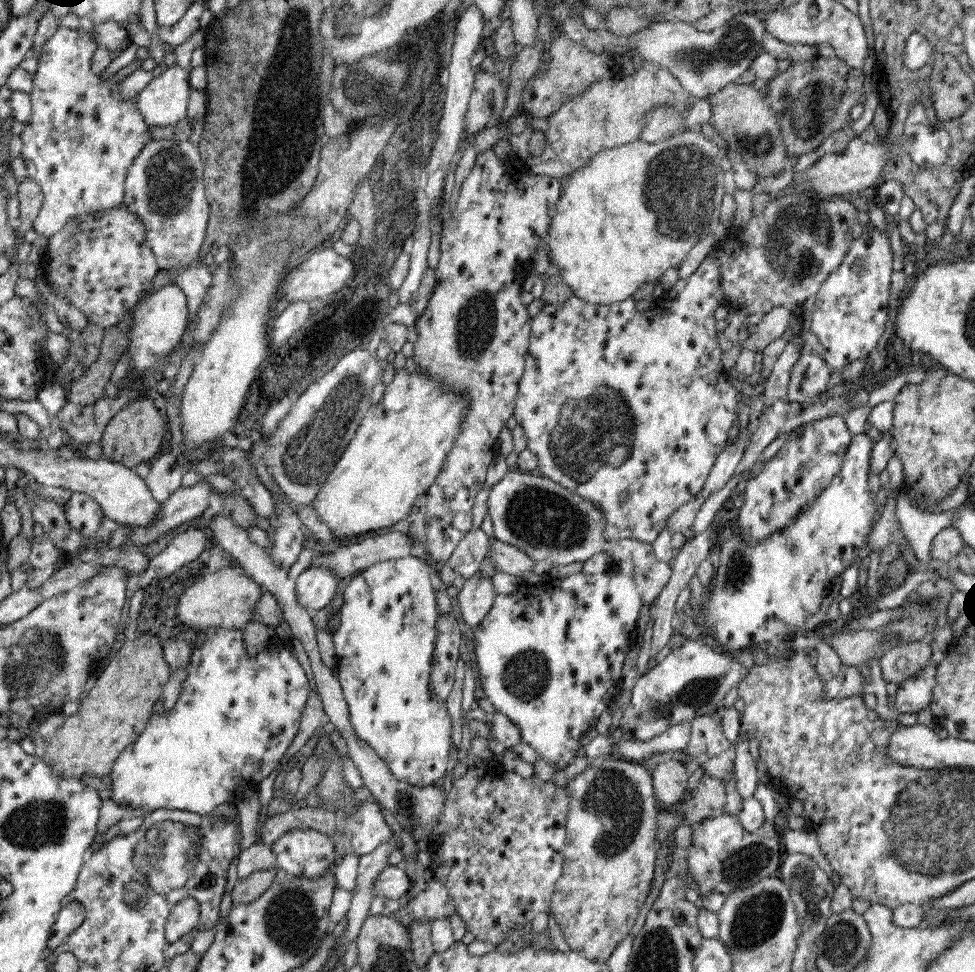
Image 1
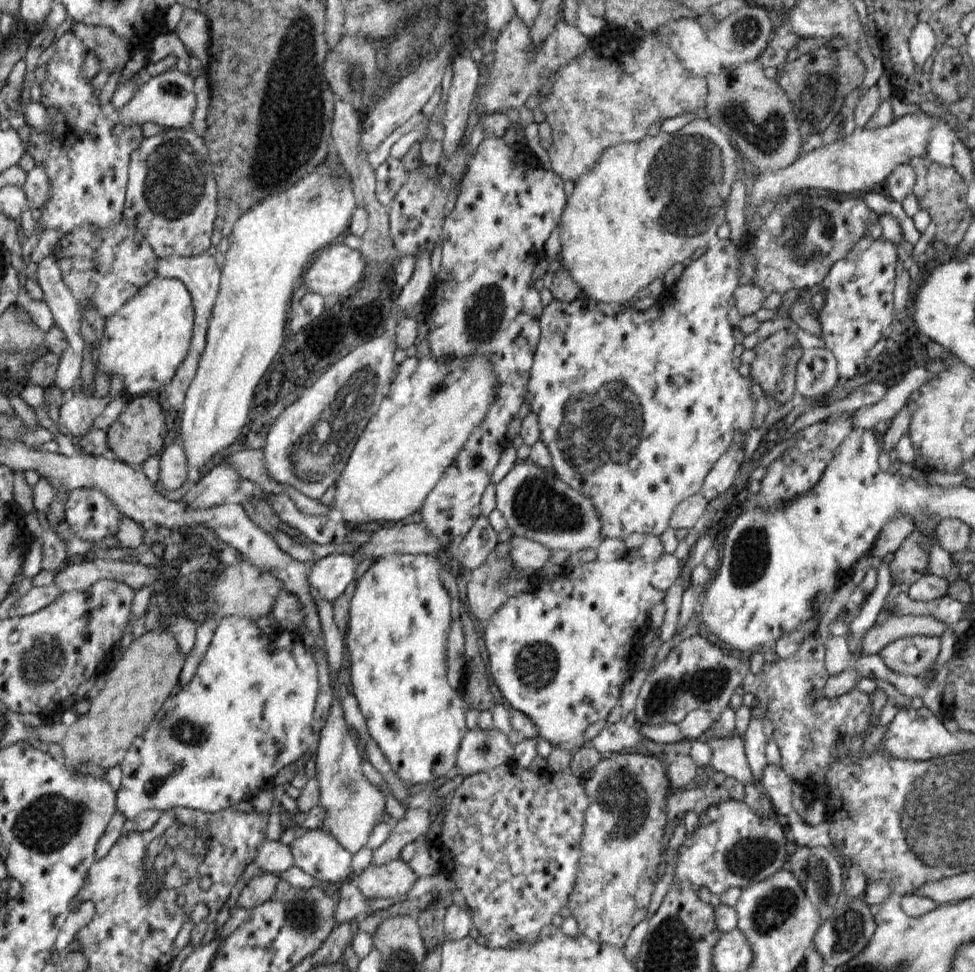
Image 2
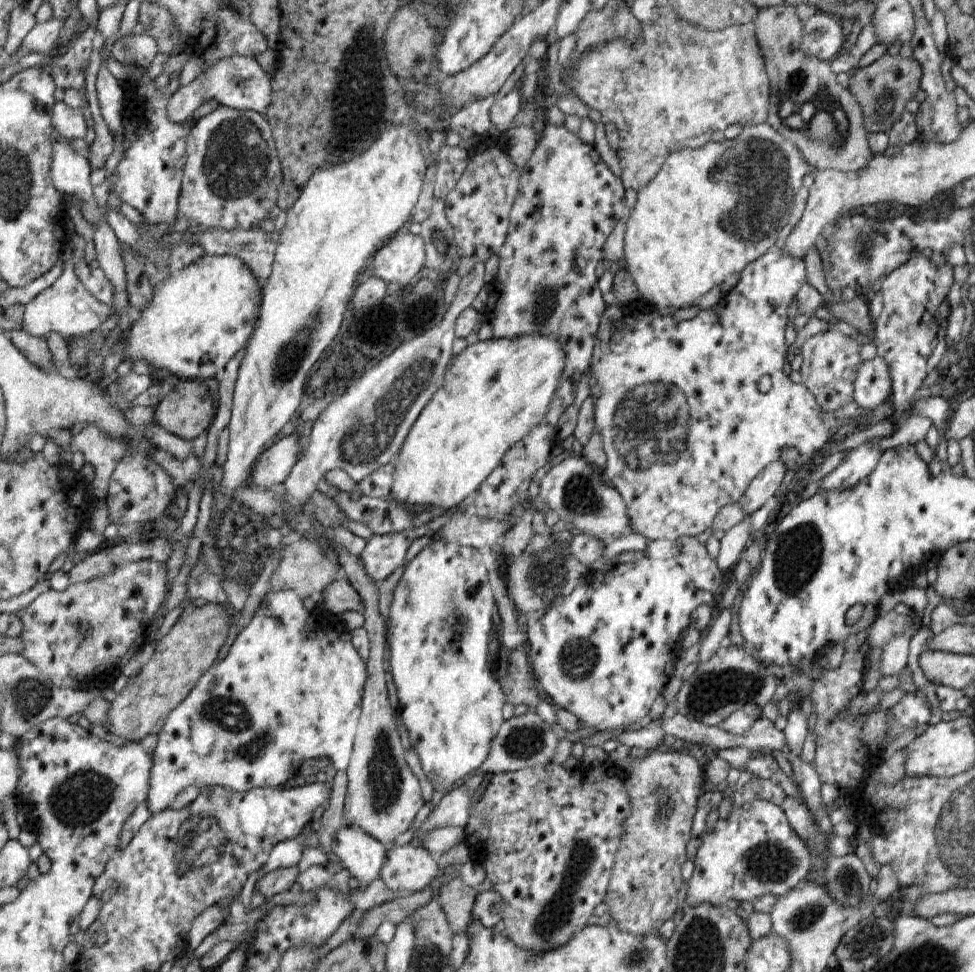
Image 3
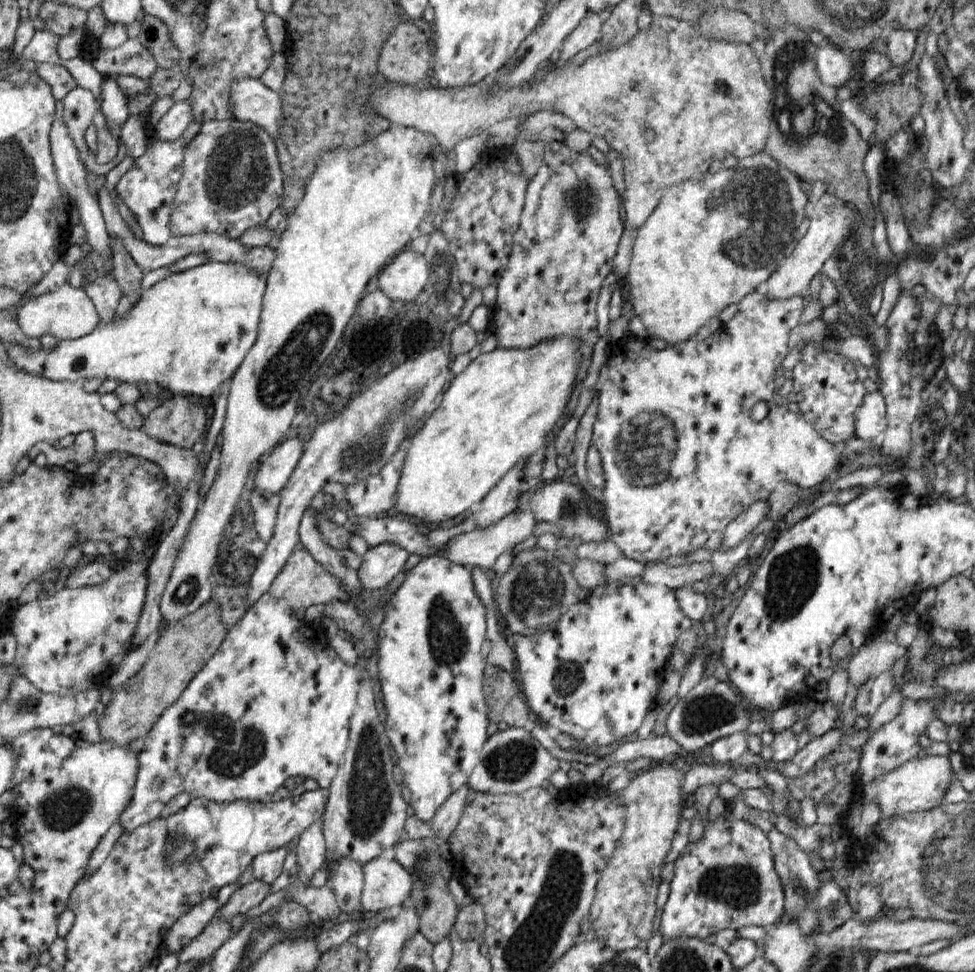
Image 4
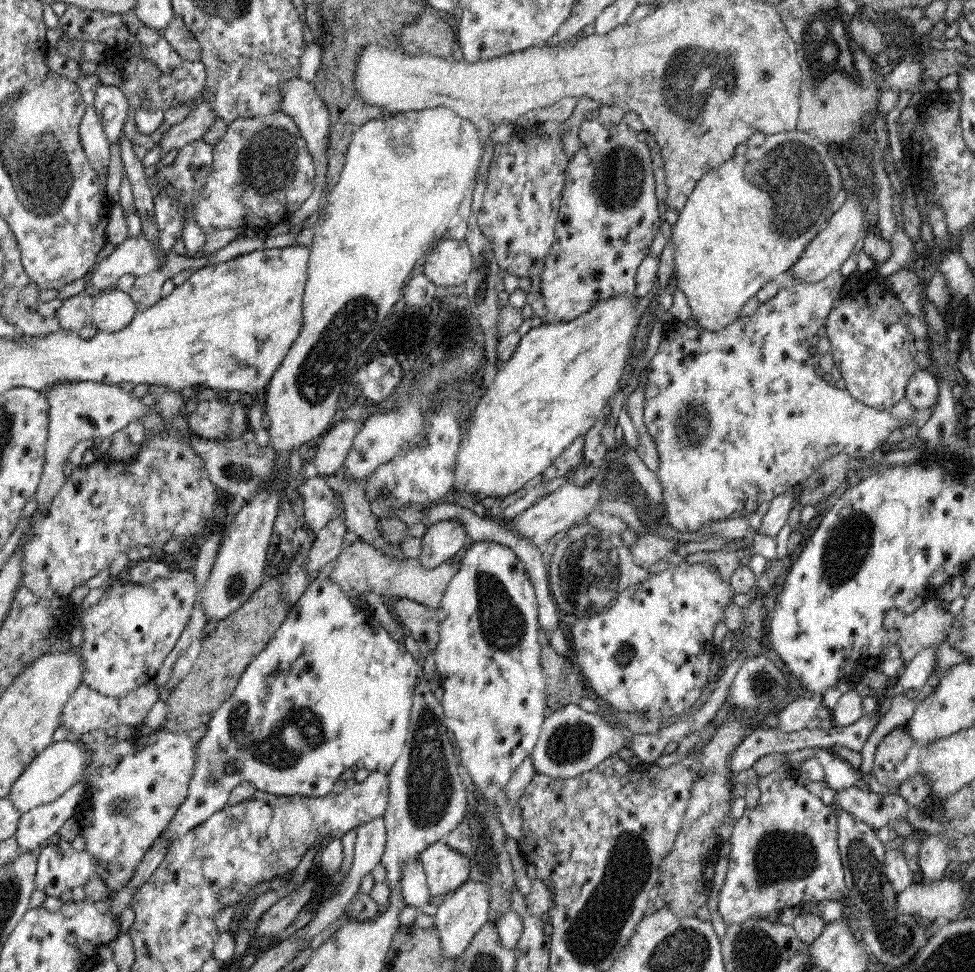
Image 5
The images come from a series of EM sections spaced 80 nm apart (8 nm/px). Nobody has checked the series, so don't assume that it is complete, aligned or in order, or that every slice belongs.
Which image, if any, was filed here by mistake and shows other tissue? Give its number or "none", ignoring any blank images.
none

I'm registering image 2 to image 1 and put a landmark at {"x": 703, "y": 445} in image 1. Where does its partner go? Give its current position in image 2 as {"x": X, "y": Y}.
{"x": 706, "y": 437}

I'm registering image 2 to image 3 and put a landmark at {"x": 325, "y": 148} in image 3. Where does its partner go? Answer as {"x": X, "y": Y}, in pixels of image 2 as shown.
{"x": 267, "y": 164}

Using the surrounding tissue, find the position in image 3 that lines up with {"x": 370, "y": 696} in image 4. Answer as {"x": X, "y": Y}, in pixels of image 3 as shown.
{"x": 388, "y": 680}

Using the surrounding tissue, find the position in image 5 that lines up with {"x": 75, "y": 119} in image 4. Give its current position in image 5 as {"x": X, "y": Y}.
{"x": 102, "y": 117}

